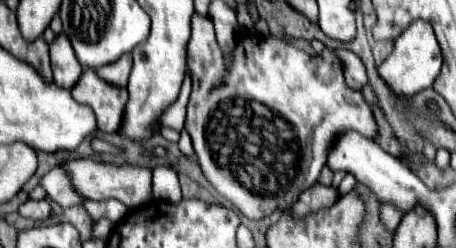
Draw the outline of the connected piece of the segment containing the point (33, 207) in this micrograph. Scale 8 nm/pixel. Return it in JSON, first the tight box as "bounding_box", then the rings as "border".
{"bounding_box":[19,200,51,220],"border":[[[25,200],[19,206],[19,214],[25,218],[33,218],[33,220],[45,220],[51,212],[51,206],[47,200]]]}

